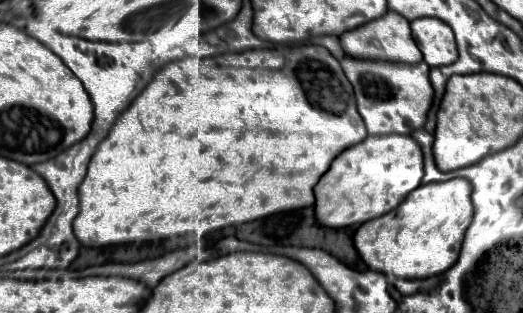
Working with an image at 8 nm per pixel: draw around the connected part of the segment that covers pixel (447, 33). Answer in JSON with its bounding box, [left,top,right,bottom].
[412,17,458,67]

